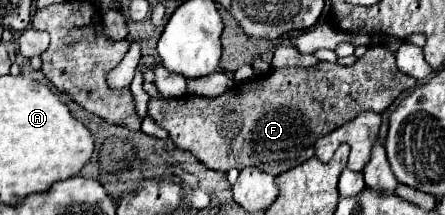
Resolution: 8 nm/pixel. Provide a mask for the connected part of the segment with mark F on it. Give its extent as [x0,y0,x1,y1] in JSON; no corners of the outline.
[148,47,416,175]

